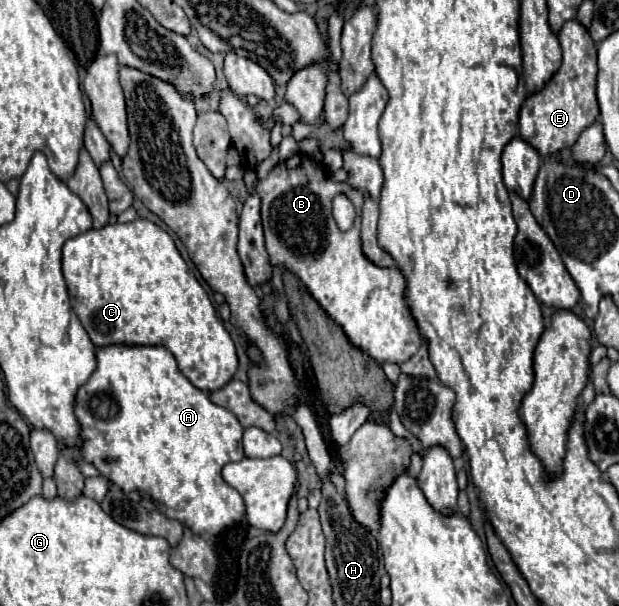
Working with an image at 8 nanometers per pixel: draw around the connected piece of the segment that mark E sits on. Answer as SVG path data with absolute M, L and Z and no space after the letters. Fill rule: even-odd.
M570 19L562 25L558 41L564 55L560 69L540 91L528 95L520 109L520 137L544 157L574 145L578 135L598 117L596 45L588 29L580 21Z

